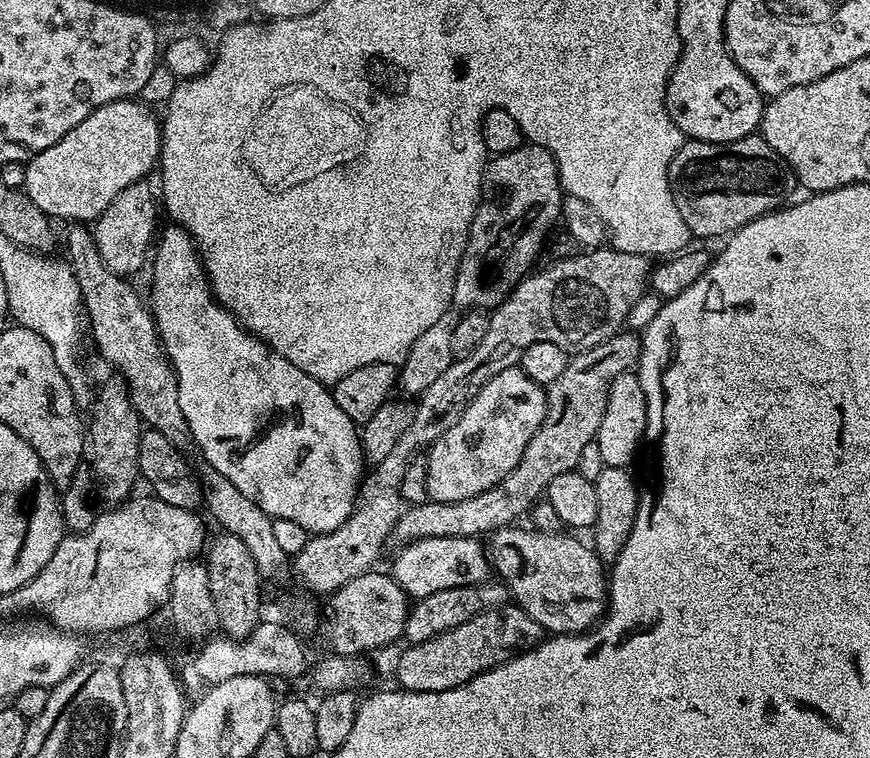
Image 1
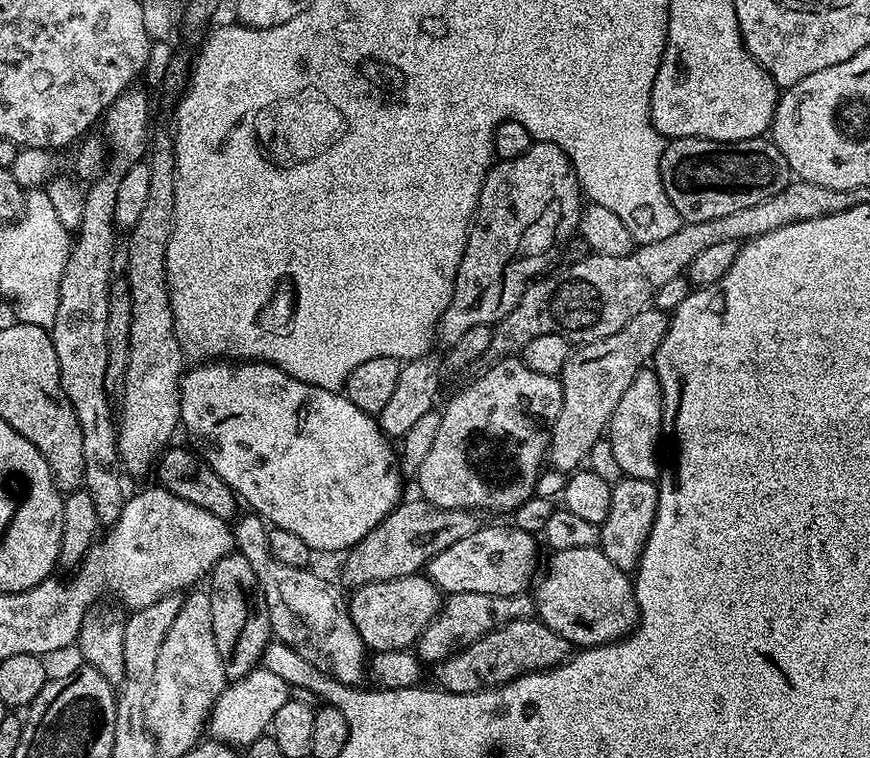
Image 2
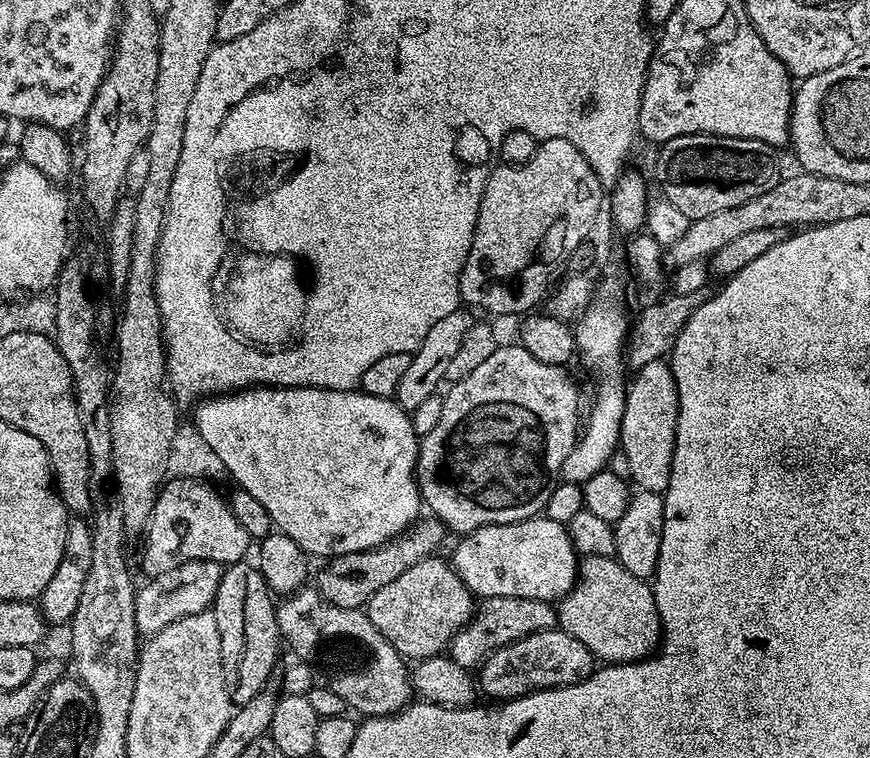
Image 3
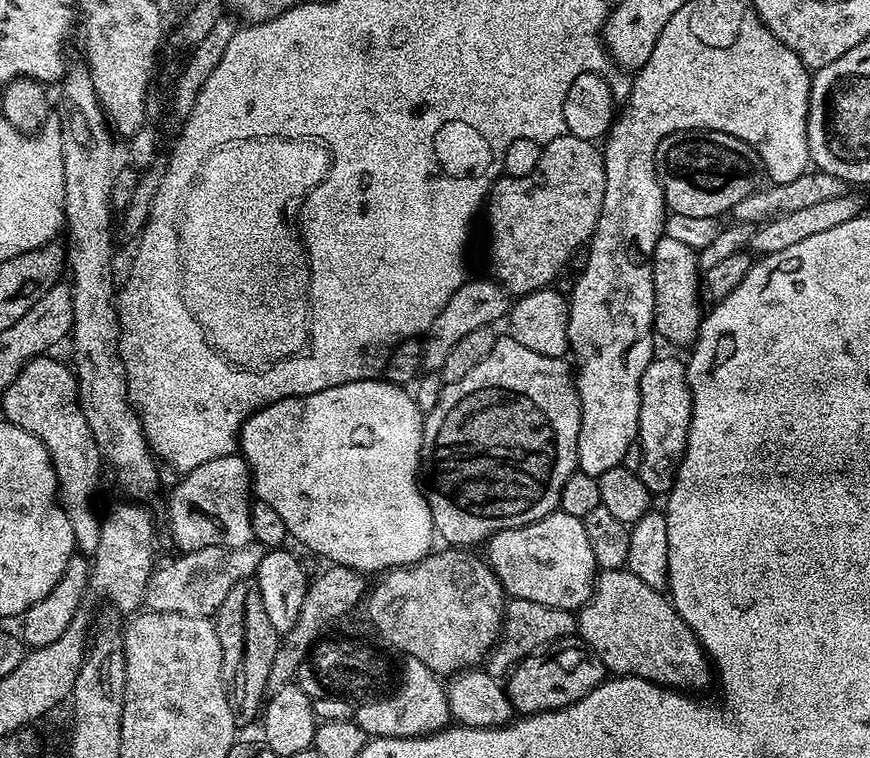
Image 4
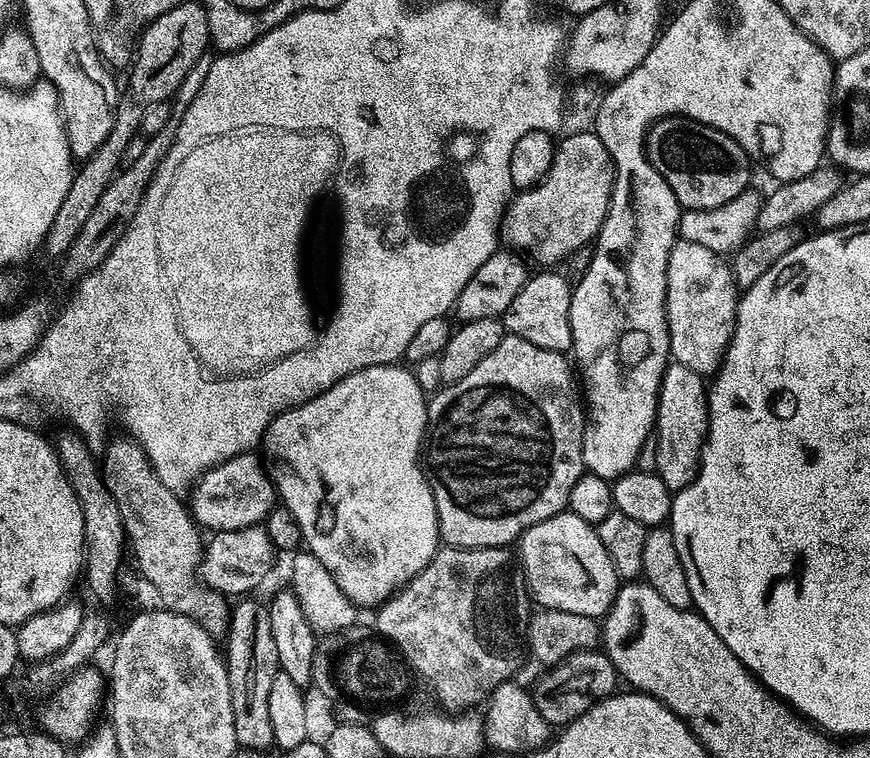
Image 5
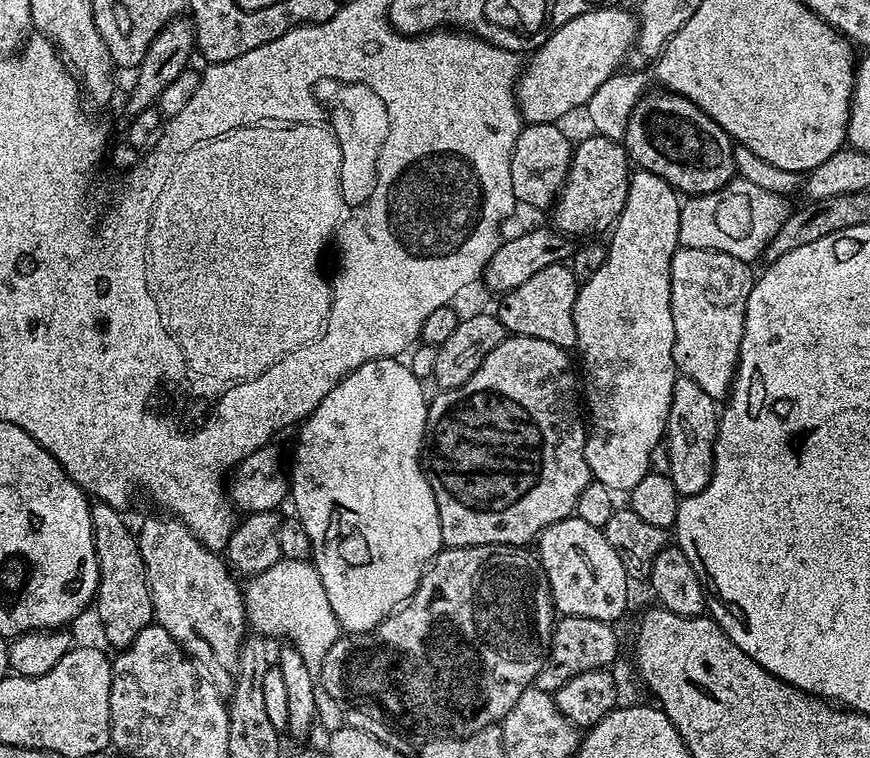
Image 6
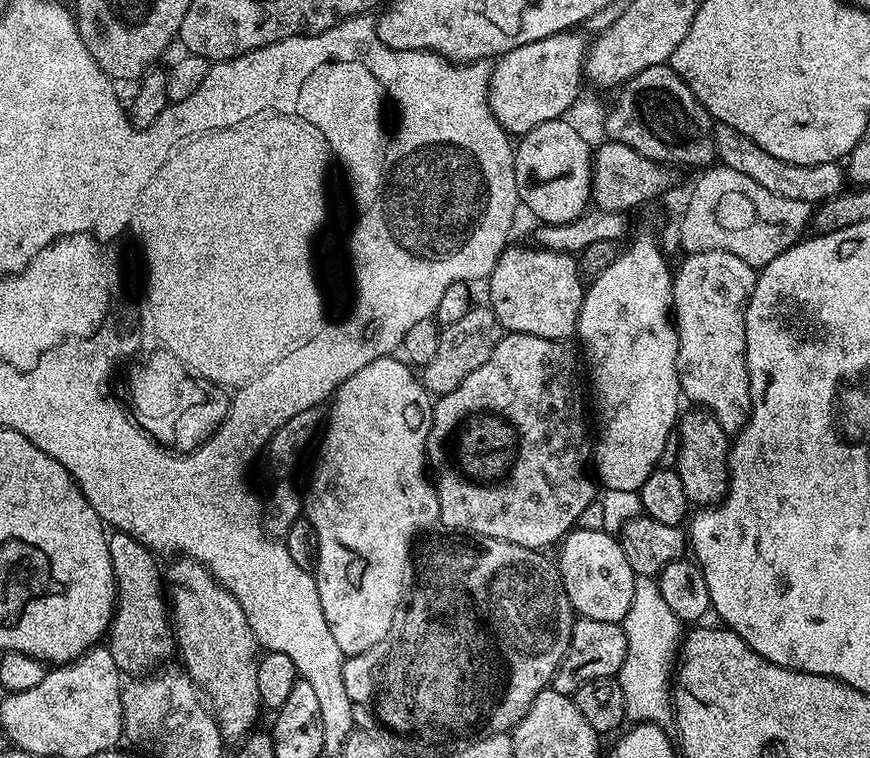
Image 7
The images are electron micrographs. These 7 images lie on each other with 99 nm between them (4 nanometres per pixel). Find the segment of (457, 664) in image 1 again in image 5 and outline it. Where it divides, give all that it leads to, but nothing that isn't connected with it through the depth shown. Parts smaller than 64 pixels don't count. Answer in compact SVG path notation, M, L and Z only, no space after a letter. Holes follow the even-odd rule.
M591 648L570 654L562 663L554 665L532 685L530 691L532 704L538 714L546 718L549 726L563 726L586 714L586 710L593 708L599 700L613 695L617 688L618 677L614 662L610 662L604 651Z

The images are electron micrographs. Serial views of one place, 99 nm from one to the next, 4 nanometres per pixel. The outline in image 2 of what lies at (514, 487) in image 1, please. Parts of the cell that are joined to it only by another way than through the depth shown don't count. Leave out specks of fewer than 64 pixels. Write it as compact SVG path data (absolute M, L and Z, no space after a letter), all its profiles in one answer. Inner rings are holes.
M651 306L644 308L618 334L598 342L579 345L558 377L562 386L562 402L550 424L550 443L546 460L555 471L571 474L587 461L594 446L605 435L618 398L626 394L626 386L655 357L670 323L669 313ZM405 499L397 504L381 524L374 526L374 530L370 530L370 534L366 534L366 538L362 538L353 548L343 553L342 560L344 560L344 565L340 568L340 576L344 579L345 585L343 584L343 587L345 589L348 587L348 590L355 590L374 582L386 582L403 576L415 576L439 552L446 550L446 546L454 546L454 542L474 534L474 530L478 530L482 526L482 520L476 517L479 515L475 511L467 508L440 508L436 504L431 504L429 500L415 499Z

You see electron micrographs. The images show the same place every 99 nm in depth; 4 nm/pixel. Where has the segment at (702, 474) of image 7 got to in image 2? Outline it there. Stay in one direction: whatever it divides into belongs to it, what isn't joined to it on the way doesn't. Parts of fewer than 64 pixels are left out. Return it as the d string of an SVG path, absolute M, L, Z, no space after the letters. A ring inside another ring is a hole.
M651 367L641 368L640 373L626 386L626 394L618 398L614 414L606 429L606 439L615 461L621 467L624 476L655 481L662 471L662 464L656 461L656 443L660 440L664 423L664 403L662 386Z

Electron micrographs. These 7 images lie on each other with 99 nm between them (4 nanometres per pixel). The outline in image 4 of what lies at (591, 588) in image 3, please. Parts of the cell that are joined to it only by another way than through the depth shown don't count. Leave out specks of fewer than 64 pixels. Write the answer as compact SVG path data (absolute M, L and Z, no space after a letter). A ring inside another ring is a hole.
M609 568L597 575L592 596L578 612L578 636L602 658L605 669L616 676L637 676L666 688L693 690L713 683L714 668L696 635L686 626L671 599L661 589L646 586L633 572Z

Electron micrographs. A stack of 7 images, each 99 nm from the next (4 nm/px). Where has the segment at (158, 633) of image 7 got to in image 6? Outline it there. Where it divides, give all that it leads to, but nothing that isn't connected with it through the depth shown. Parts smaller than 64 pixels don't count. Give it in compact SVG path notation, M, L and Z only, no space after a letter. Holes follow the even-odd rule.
M92 504L94 546L100 571L100 585L96 588L94 609L96 608L97 614L100 615L100 628L104 631L105 638L116 650L128 648L137 634L154 620L148 579L138 547L138 536L133 529L132 532L128 529L127 522L120 515L121 509L109 504Z

